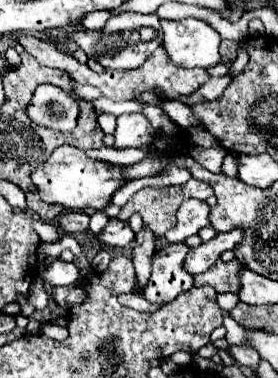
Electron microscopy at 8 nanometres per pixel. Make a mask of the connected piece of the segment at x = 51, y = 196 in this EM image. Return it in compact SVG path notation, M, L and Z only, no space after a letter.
M63 145L53 151L43 167L33 171L33 183L39 189L39 195L47 203L59 203L65 209L85 209L95 207L103 209L103 183L123 183L119 167L109 167L101 161L89 159L85 151L71 145Z

